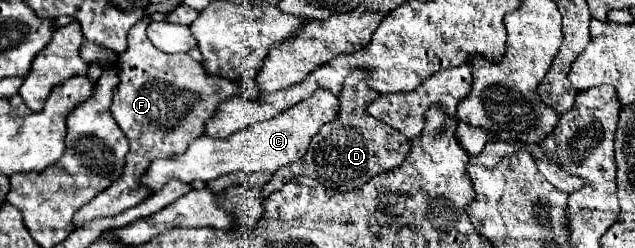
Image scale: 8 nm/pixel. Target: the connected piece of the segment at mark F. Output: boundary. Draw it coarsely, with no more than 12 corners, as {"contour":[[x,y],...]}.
{"contour":[[128,32],[110,112],[124,174],[78,228],[148,198],[150,162],[186,152],[239,85]]}

